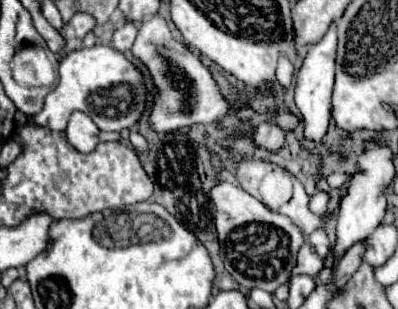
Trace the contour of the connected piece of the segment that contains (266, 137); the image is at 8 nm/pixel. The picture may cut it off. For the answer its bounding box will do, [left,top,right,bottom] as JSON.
[247,122,285,152]

